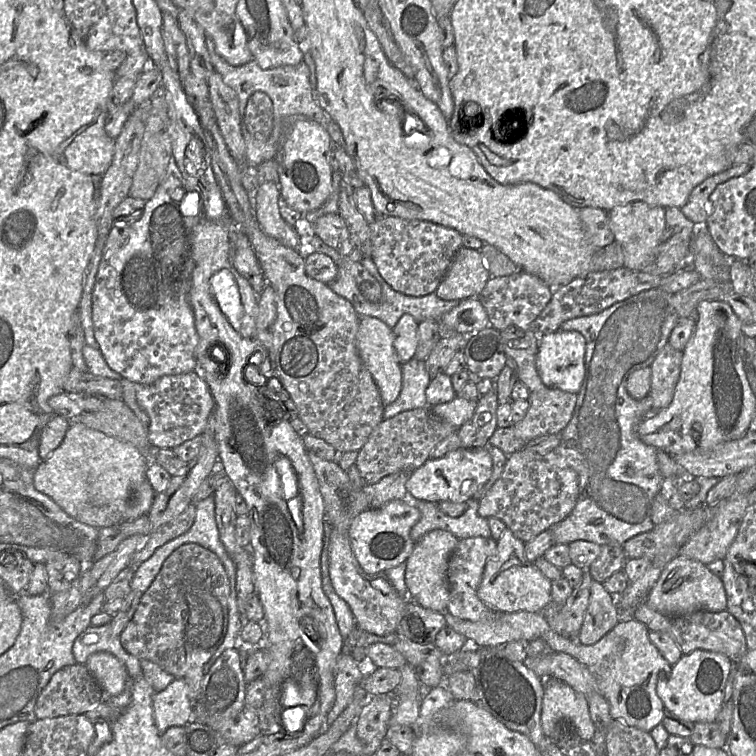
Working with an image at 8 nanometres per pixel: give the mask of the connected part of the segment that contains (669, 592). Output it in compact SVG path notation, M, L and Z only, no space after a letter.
M676 556L665 566L645 603L669 617L684 616L699 610L721 612L727 607L726 592L721 578L701 562L682 556Z

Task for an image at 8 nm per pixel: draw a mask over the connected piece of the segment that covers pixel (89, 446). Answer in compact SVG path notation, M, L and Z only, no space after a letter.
M71 421L62 443L34 470L33 482L38 491L52 498L69 516L84 524L104 528L119 521L119 513L133 491L147 479L150 463L150 458L129 442Z

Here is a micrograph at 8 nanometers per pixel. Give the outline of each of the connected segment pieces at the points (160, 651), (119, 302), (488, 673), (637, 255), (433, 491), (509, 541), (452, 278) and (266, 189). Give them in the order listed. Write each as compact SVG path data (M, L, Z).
M185 544L166 559L120 635L129 654L154 662L175 678L186 681L192 709L205 676L204 666L224 640L229 591L229 580L220 559L198 544Z
M171 169L159 185L154 196L146 201L140 219L135 222L128 222L126 220L114 221L106 238L92 292L94 335L99 349L110 368L134 383L151 384L163 376L187 373L197 368L195 352L199 344L199 335L195 327L194 313L189 303L188 294L191 285L192 271L194 269L194 261L192 258L192 233L195 225L201 221L201 214L199 214L200 205L198 205L198 203L192 205L192 201L193 197L183 188L183 181L180 179L179 175Z
M504 646L480 647L478 664L471 670L475 690L471 701L478 704L508 728L525 734L542 751L546 738L541 725L544 681L523 662L510 659Z
M635 201L612 208L608 212L608 219L614 241L622 247L623 266L634 271L642 271L652 261L652 254L666 229L665 208Z
M487 447L453 450L443 457L427 459L415 469L406 482L407 492L416 499L429 502L467 502L492 474L493 460Z
M505 528L496 541L495 554L485 564L477 595L493 612L541 612L552 602L551 581L534 564L528 562L524 545L510 529Z
M462 246L435 292L443 300L478 298L490 277L480 251Z
M272 181L258 183L253 195L256 219L268 236L289 248L299 249L299 235L280 215L280 199L278 183Z

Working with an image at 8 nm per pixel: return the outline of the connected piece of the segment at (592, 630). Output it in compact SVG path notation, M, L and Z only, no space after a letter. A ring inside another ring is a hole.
M591 582L590 598L578 640L584 645L593 645L601 640L618 623L615 596L602 583Z

